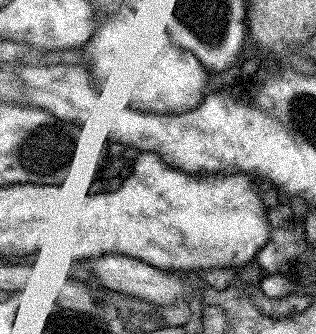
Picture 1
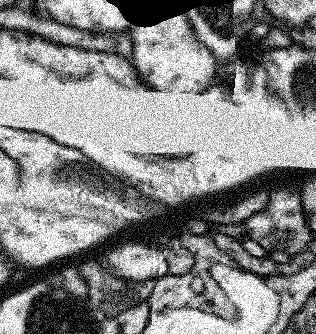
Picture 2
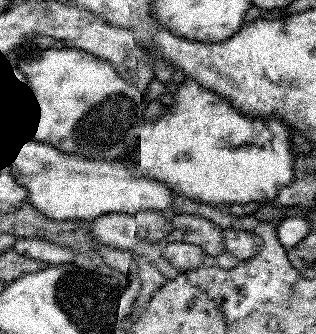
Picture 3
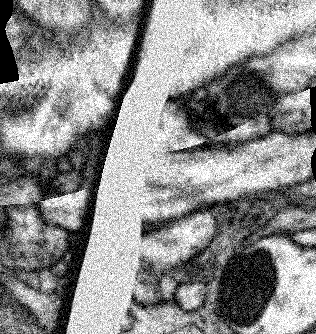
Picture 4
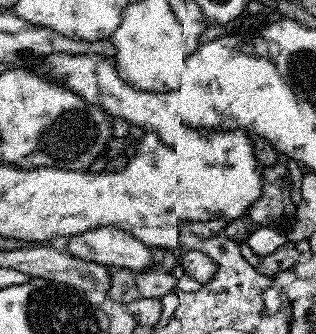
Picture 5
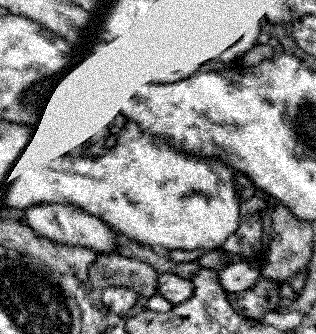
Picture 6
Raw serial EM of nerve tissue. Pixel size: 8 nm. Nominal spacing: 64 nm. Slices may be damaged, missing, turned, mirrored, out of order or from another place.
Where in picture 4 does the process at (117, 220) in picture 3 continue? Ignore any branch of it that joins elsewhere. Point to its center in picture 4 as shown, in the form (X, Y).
(186, 237)

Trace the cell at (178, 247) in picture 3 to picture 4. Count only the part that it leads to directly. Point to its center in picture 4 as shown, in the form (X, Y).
(193, 295)

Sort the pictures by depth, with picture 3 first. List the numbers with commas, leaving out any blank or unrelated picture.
3, 6, 5, 1, 2, 4

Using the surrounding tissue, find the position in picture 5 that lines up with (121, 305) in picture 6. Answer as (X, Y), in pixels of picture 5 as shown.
(153, 313)

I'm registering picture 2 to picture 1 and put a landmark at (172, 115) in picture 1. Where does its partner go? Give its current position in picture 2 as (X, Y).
(175, 160)

